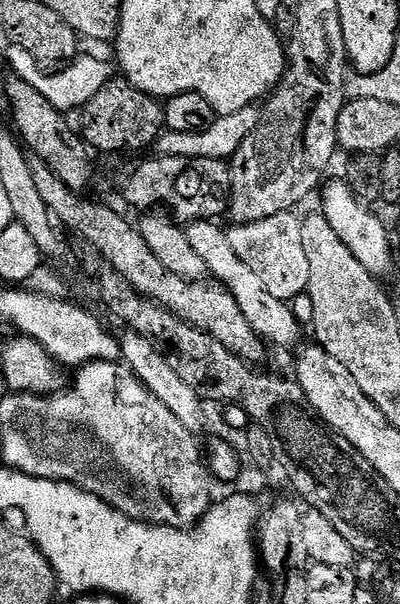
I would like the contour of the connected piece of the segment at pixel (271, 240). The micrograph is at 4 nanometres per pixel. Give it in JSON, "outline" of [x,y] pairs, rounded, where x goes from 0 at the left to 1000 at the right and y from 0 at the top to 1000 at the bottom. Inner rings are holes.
{"outline":[[[698,354],[635,371],[643,379],[623,377],[623,386],[593,386],[593,392],[573,397],[580,424],[590,429],[595,425],[653,464],[655,475],[685,492],[688,500],[730,500],[730,492],[765,483],[780,449],[755,407],[763,392],[745,387],[745,374],[735,364]],[[723,419],[733,419],[733,459],[713,459],[713,425],[723,425]]]}

